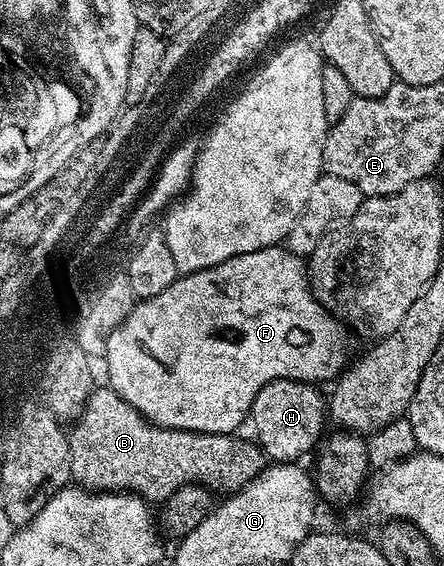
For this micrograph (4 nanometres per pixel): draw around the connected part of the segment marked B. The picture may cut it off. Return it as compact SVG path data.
M109 385L94 388L86 401L82 414L69 427L70 476L81 489L95 492L125 492L137 494L151 504L165 502L172 492L185 486L205 486L211 492L237 492L243 490L264 468L264 455L253 441L233 438L233 433L201 434L191 430L173 430L155 426L128 400L124 400Z

